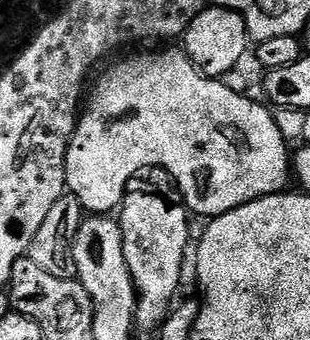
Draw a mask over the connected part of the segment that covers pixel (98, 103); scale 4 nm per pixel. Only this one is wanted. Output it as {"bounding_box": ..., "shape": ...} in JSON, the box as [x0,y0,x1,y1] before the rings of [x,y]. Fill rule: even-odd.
{"bounding_box":[65,47,291,219],"shape":[[[173,47],[166,49],[169,49],[166,53],[153,53],[157,51],[138,52],[141,53],[138,57],[129,57],[126,61],[121,61],[118,65],[111,66],[98,79],[97,86],[94,89],[92,86],[91,96],[80,114],[77,129],[73,132],[73,138],[69,144],[67,159],[65,160],[65,183],[68,192],[81,204],[82,210],[89,215],[112,214],[120,206],[121,202],[125,200],[127,190],[130,188],[130,186],[128,187],[129,180],[136,173],[143,172],[144,169],[162,169],[163,172],[170,173],[173,176],[174,183],[177,184],[178,191],[181,192],[182,198],[180,197],[180,200],[185,208],[189,210],[190,214],[196,215],[201,219],[221,217],[224,213],[230,213],[247,203],[259,200],[260,197],[271,197],[276,193],[286,192],[291,185],[291,149],[276,126],[274,114],[260,100],[258,100],[259,102],[252,101],[252,96],[231,91],[231,87],[224,85],[220,79],[204,77],[192,65],[184,52],[177,50],[176,53]]]}

